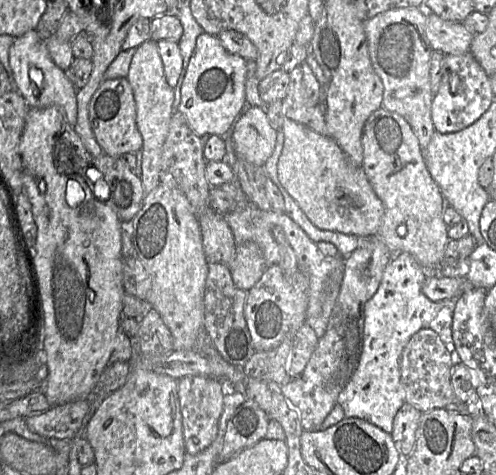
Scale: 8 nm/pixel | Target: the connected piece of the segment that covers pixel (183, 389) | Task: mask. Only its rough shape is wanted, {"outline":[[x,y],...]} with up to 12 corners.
{"outline":[[186,376],[177,390],[185,451],[217,436],[226,387]]}

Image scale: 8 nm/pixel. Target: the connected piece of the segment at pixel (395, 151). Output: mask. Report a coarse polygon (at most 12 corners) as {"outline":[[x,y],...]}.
{"outline":[[380,107],[362,168],[374,239],[427,272],[448,263],[447,204],[410,124]]}

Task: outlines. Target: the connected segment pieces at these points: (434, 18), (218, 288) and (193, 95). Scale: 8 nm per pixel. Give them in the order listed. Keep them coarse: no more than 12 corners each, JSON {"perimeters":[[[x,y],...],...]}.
{"perimeters":[[[427,13],[432,50],[467,53],[474,38],[462,23]],[[208,263],[204,330],[239,369],[256,352],[247,292],[228,266]],[[197,38],[179,111],[201,138],[246,108],[247,61]]]}

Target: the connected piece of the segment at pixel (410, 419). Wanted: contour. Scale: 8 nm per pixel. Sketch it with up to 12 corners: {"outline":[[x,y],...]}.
{"outline":[[405,402],[391,436],[402,458],[413,451],[421,416]]}

